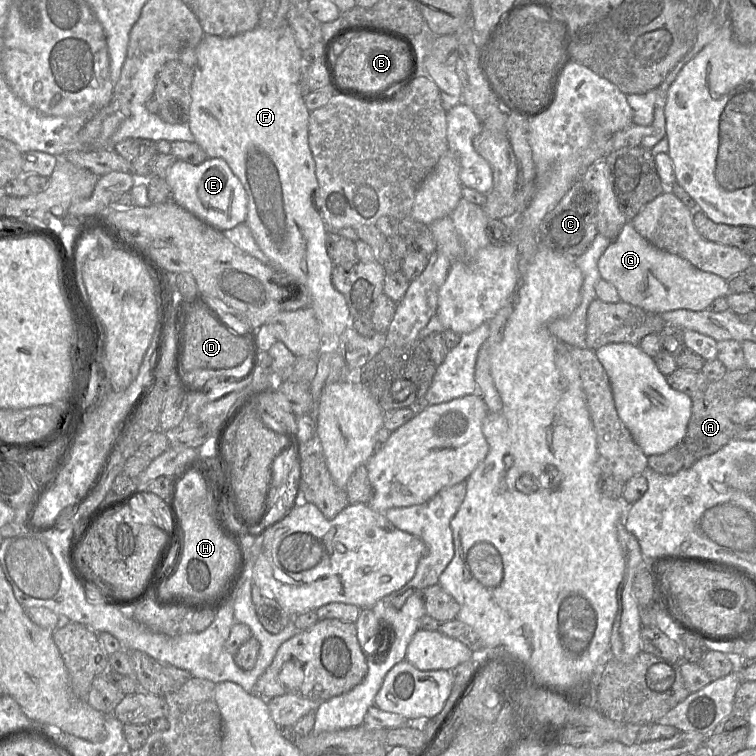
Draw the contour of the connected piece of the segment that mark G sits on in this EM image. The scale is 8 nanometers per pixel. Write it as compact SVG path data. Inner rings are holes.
M630 223L608 246L598 261L601 278L613 285L624 303L662 314L679 309L707 310L713 300L730 294L728 281L694 267L687 260L660 250L643 238Z

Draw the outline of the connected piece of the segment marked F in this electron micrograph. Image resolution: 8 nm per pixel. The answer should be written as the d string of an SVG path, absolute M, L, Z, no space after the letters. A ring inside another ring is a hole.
M288 24L277 29L257 26L251 31L229 38L204 35L196 47L197 63L194 67L194 78L191 86L191 105L188 126L195 137L195 142L205 151L208 158L224 159L232 172L241 181L248 196L247 217L245 222L250 228L256 243L270 259L272 264L279 267L294 280L293 288L300 285L306 289L309 297L308 306L313 309L320 326L322 344L329 344L329 347L334 347L337 350L337 338L347 327L352 327L353 317L350 314L345 297L332 283L332 269L334 264L329 258L326 248L327 225L314 206L314 192L318 187L318 182L315 161L308 141L310 111L307 109L304 97L300 91L300 78L303 67L301 53L302 51L297 45L295 35Z

